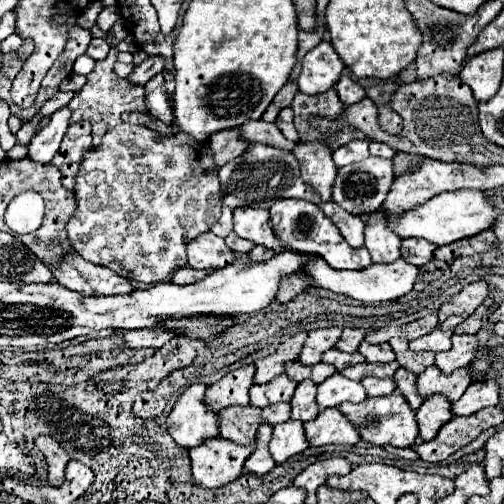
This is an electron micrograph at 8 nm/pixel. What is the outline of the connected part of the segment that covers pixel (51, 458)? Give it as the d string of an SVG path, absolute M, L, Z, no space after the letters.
M36 436L34 444L46 456L48 462L48 482L52 486L60 486L64 482L64 470L70 460L68 452L52 438L52 436Z

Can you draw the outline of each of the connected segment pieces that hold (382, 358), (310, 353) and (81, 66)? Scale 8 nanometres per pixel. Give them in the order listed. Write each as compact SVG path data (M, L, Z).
M364 340L364 342L360 344L358 352L364 354L368 362L392 362L392 360L396 360L396 356L394 356L390 344L386 344L386 342L384 342L384 344L378 344L378 346L372 346L372 344L368 344L368 342Z
M338 326L324 328L324 330L312 330L308 334L308 340L306 340L298 360L302 364L316 364L316 362L320 362L322 354L326 350L334 348L336 340L340 340L340 334L342 334L342 328L338 328Z
M88 54L78 56L78 60L74 62L74 74L90 74L92 68L94 68L94 64L96 64L96 60L90 58Z

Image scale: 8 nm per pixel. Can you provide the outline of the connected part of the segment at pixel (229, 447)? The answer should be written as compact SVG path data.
M216 436L190 448L194 482L204 488L220 488L234 482L242 474L244 460L254 452L254 446L256 442L240 446Z

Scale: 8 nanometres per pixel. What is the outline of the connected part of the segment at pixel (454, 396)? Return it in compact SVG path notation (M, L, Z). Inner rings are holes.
M430 366L418 376L418 392L424 398L432 394L446 394L448 400L456 402L458 398L462 398L470 382L472 376L468 376L468 368L460 368L452 374L444 374L436 366Z

